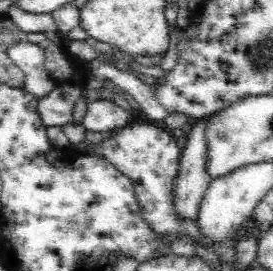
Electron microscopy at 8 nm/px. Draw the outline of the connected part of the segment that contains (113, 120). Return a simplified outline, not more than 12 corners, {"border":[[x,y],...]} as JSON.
{"border":[[98,98],[88,103],[86,131],[124,128],[131,112]]}

